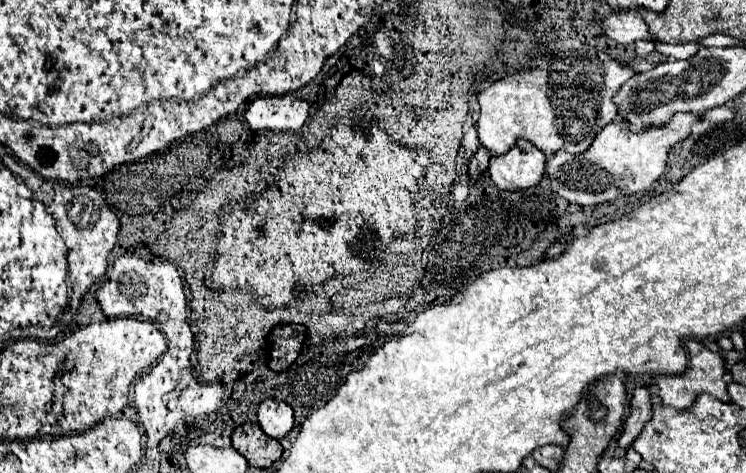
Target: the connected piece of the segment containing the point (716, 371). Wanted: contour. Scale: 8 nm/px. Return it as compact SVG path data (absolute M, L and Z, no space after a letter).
M685 340L685 346L687 346L687 352L689 352L689 366L687 366L687 370L683 374L677 374L677 376L659 374L655 378L655 384L659 386L659 398L663 400L663 404L683 410L683 408L689 408L695 402L695 396L701 394L701 392L709 392L717 400L729 402L727 384L723 380L723 376L725 376L725 364L723 364L721 356L715 354L715 352L711 352L707 346L703 346L697 340Z

